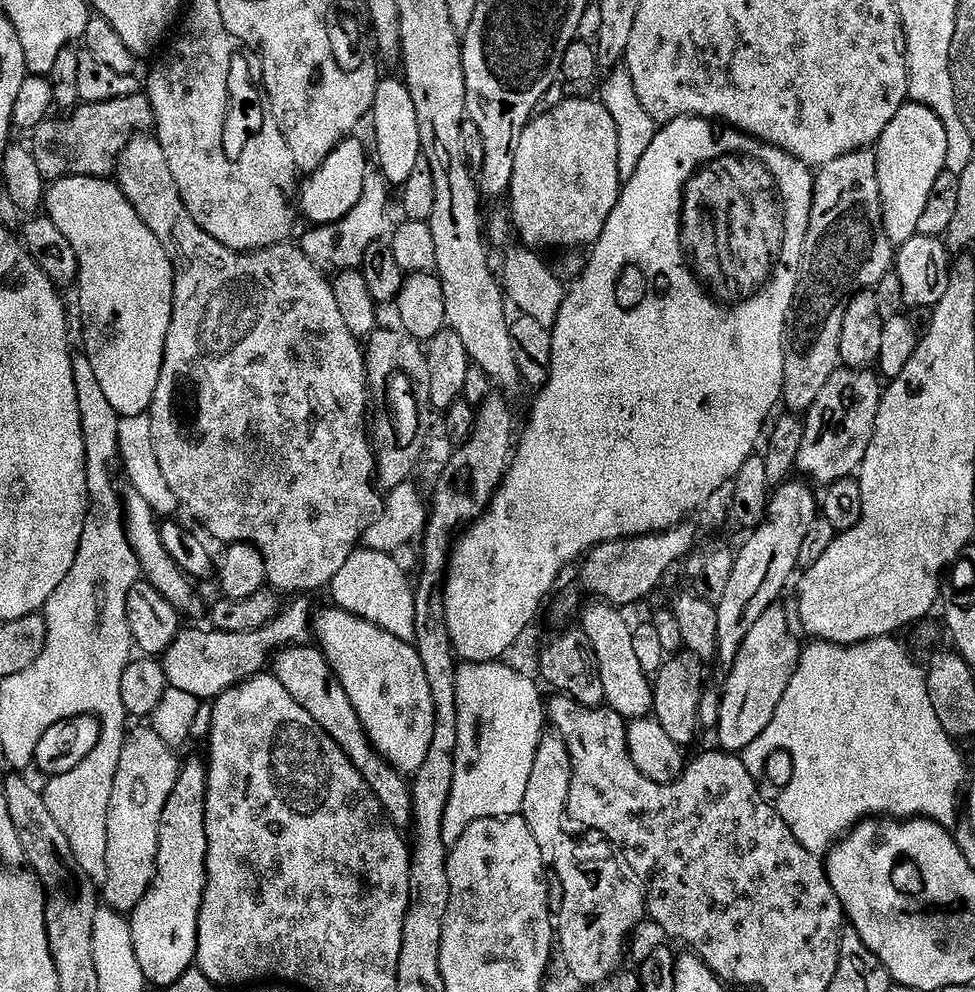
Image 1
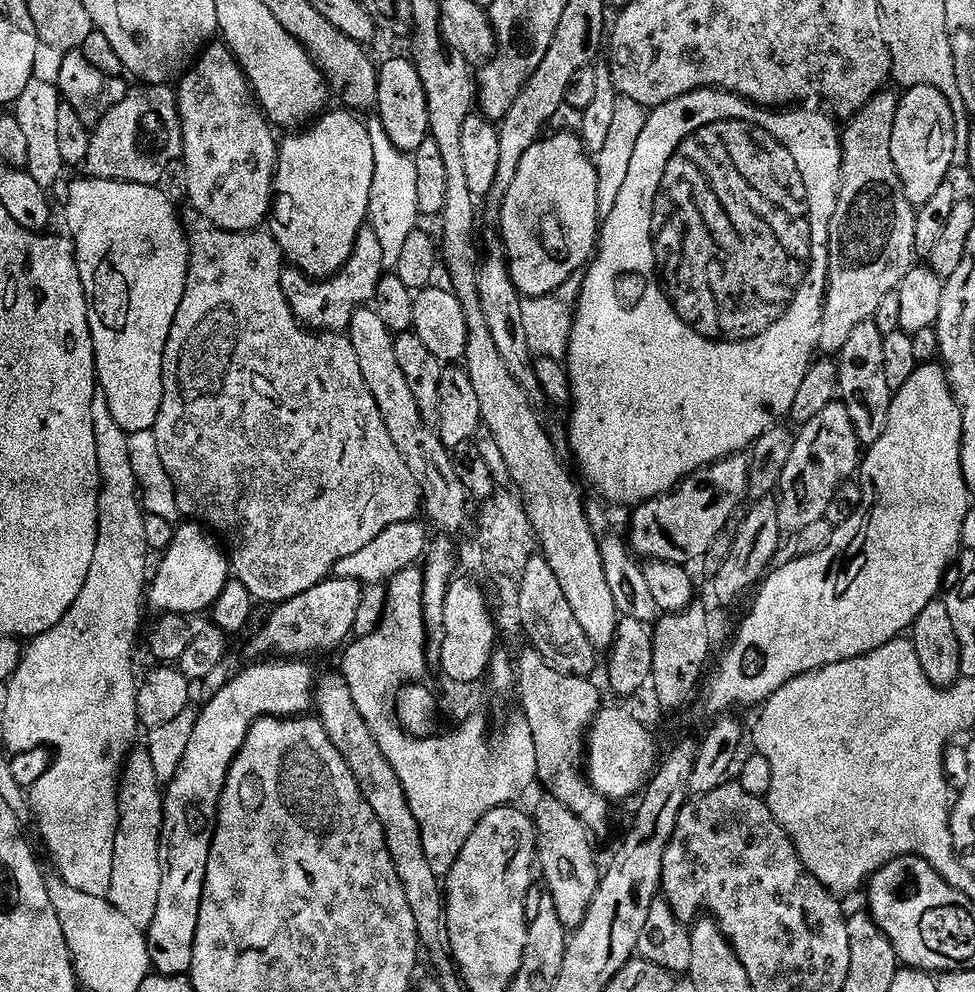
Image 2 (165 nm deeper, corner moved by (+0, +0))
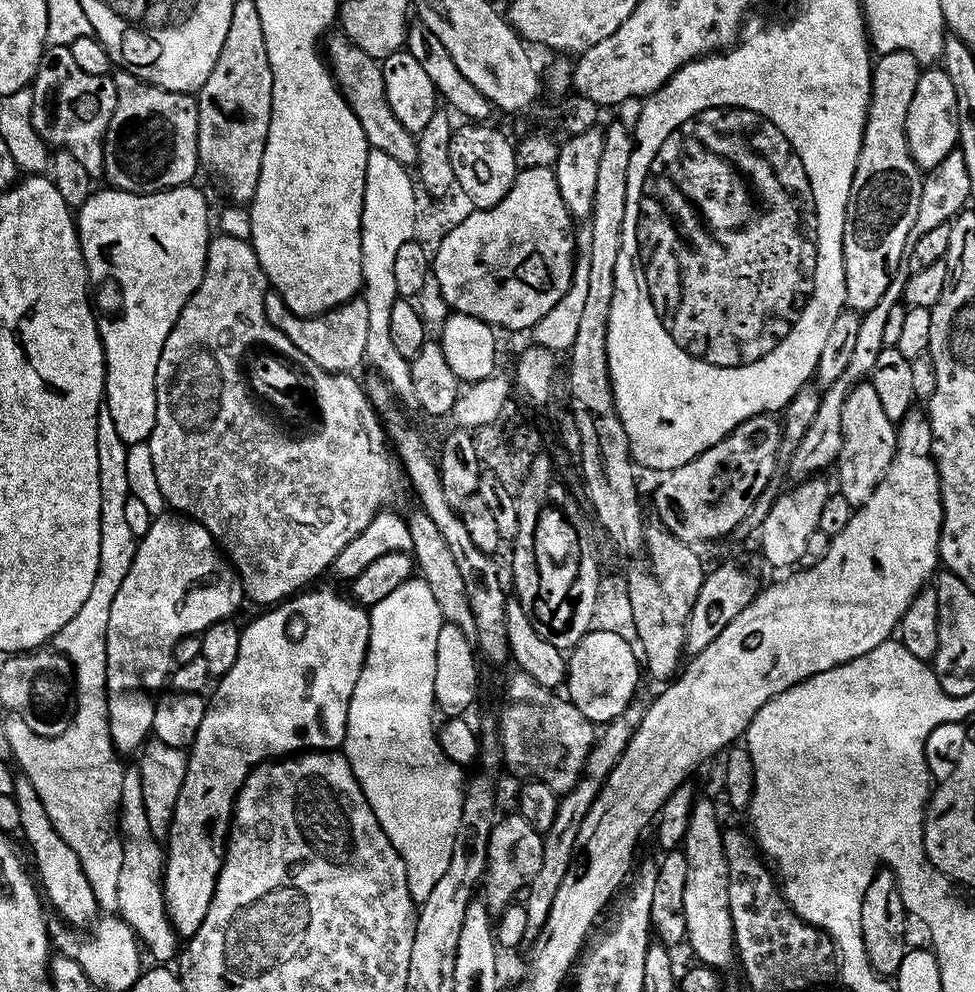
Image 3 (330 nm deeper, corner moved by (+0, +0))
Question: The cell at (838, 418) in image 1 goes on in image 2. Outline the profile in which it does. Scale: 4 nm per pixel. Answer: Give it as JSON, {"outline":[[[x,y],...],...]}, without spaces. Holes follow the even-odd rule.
{"outline":[[[833,402],[822,410],[810,422],[806,422],[795,433],[796,441],[790,450],[790,462],[786,462],[786,470],[782,470],[782,478],[778,489],[778,522],[785,533],[801,532],[810,522],[824,519],[826,506],[830,506],[830,498],[845,482],[851,481],[857,475],[858,465],[862,460],[862,446],[856,438],[856,428],[852,425],[852,415],[848,412],[848,405],[843,402]]]}

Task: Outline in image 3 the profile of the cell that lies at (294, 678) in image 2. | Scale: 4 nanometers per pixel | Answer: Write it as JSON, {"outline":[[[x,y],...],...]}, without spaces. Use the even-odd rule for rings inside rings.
{"outline":[[[328,588],[321,592],[312,591],[316,590],[305,591],[275,605],[265,611],[268,612],[265,616],[258,617],[249,628],[243,629],[238,662],[234,662],[234,670],[215,685],[216,693],[215,688],[211,693],[206,718],[202,718],[198,738],[190,749],[186,782],[182,782],[172,831],[166,840],[164,904],[177,937],[191,938],[198,934],[206,920],[216,893],[216,880],[224,865],[236,798],[252,771],[261,764],[305,752],[343,749],[354,686],[358,686],[368,657],[372,618],[369,609],[347,595],[339,596]]]}

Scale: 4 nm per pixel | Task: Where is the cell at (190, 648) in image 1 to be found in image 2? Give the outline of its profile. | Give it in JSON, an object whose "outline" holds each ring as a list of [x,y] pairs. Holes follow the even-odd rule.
{"outline":[[[329,578],[318,582],[318,586],[310,586],[310,590],[275,605],[272,617],[256,636],[256,644],[264,652],[276,651],[280,658],[308,658],[311,652],[339,649],[353,635],[363,597],[364,588],[359,580]]]}

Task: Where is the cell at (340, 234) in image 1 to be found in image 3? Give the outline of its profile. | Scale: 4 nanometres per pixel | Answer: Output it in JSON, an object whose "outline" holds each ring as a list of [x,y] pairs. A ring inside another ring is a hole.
{"outline":[[[271,290],[266,294],[264,305],[269,322],[279,332],[286,334],[286,338],[290,338],[290,342],[294,342],[294,346],[302,350],[310,362],[314,362],[314,366],[322,366],[322,370],[339,376],[359,373],[359,368],[365,367],[370,342],[370,306],[366,306],[362,298],[351,300],[325,316],[311,318],[293,314],[279,294]]]}

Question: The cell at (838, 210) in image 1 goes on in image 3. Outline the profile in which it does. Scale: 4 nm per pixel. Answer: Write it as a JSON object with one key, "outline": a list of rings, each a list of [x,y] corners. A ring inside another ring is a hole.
{"outline":[[[891,52],[880,56],[872,69],[872,101],[868,106],[862,154],[858,158],[858,170],[854,174],[854,186],[846,214],[844,231],[844,261],[846,262],[847,307],[861,314],[874,310],[882,302],[882,294],[890,290],[896,272],[906,260],[910,245],[908,239],[918,218],[918,206],[922,206],[924,176],[914,162],[908,146],[906,118],[910,114],[910,102],[914,102],[914,90],[922,75],[922,66],[909,52]]]}

